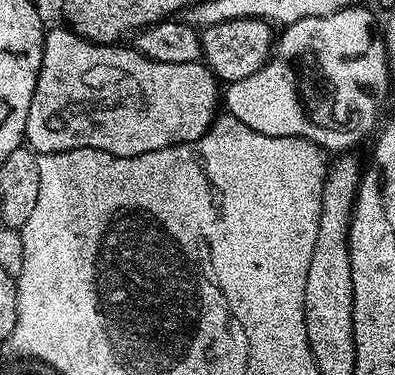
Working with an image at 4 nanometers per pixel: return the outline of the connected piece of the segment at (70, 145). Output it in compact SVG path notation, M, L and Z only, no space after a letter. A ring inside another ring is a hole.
M49 28L44 34L42 67L38 71L38 83L34 87L34 99L30 99L24 128L24 141L33 153L101 149L115 157L133 157L162 151L171 145L189 145L211 129L218 116L216 104L221 104L222 89L207 65L200 61L158 63L146 59L146 55L127 44L87 41L71 28L63 28Z

